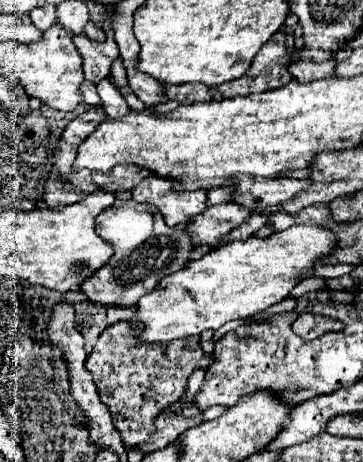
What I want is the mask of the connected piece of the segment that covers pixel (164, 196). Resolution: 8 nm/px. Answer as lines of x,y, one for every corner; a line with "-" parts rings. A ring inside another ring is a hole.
146,177
142,179
134,189
132,189
132,199
138,203
150,203
154,205
162,215
168,227
176,227
176,225
184,225
188,223
188,219
192,215
198,215
204,207
206,207
206,191
198,189
198,191
174,191
172,189
174,181
170,179
160,179
160,177

